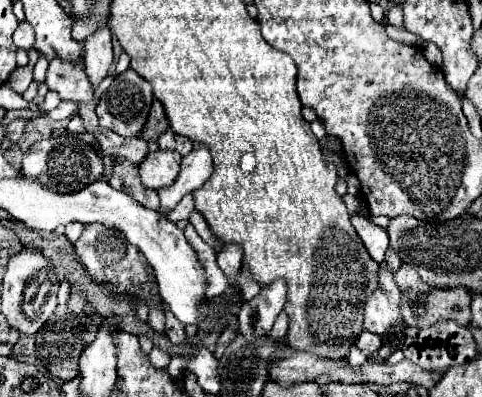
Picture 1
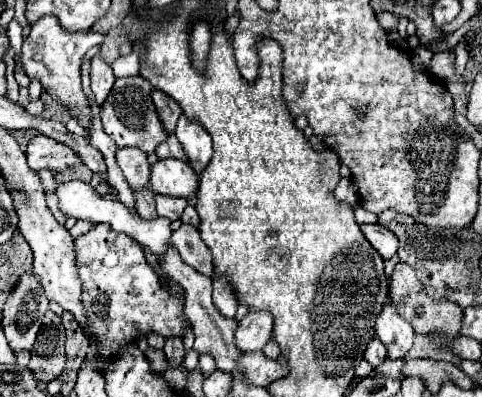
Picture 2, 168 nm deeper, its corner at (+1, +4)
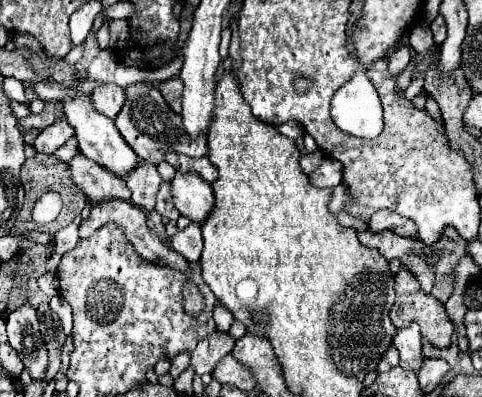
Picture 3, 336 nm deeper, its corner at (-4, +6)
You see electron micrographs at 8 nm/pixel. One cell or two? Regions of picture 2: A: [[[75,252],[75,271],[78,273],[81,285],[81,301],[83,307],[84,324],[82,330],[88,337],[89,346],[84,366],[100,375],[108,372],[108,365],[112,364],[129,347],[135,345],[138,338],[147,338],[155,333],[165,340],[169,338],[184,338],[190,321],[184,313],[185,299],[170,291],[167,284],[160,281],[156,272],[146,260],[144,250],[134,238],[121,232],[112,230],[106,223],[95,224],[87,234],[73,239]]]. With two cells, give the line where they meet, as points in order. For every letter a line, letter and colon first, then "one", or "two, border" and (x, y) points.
A: one

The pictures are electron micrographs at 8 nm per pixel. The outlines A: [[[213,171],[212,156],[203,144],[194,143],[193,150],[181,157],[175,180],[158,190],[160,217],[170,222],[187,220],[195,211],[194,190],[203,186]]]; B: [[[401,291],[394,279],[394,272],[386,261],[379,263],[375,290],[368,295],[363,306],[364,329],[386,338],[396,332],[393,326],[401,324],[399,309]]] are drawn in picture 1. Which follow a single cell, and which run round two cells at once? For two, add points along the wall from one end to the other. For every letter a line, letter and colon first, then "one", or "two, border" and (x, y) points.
A: two, border (191, 193), (187, 193), (165, 216)
B: one

